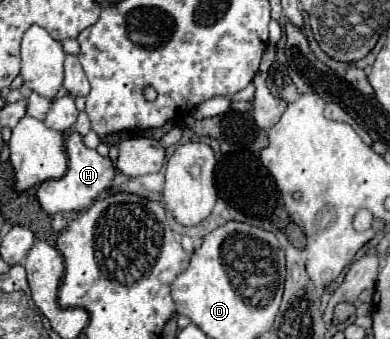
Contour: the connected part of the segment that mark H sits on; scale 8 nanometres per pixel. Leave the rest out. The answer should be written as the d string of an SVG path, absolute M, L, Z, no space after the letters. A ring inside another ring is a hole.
M70 132L66 136L66 154L68 154L68 172L58 180L46 180L40 184L36 196L44 212L56 214L56 212L80 212L90 208L100 194L104 194L112 180L114 180L114 164L108 156L100 156L96 150L88 148L84 144L82 134Z

